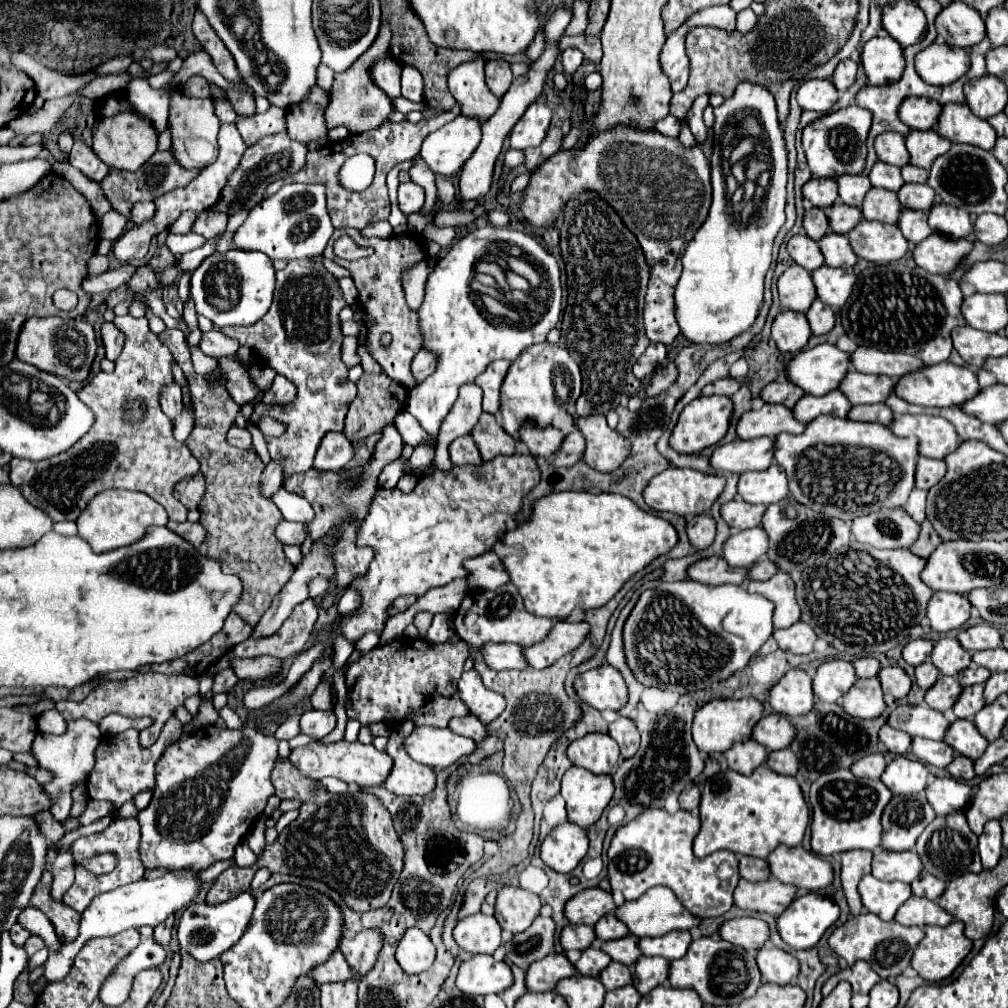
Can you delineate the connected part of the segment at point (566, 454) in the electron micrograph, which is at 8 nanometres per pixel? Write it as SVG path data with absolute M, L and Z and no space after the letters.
M576 430L562 440L558 452L552 454L548 460L552 466L572 466L582 458L582 452L584 452L584 438Z

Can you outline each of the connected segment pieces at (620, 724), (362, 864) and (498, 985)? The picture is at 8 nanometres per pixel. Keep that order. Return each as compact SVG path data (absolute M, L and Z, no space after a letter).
M618 718L610 724L608 734L618 742L622 758L632 758L640 746L640 734L636 724L630 718Z
M278 758L274 764L272 784L280 798L302 800L300 816L280 832L274 844L264 846L252 866L238 868L232 864L224 870L208 890L206 902L218 904L234 898L250 888L258 868L268 868L272 874L292 874L328 884L354 912L370 912L388 904L404 860L402 844L384 804L368 792L330 794L318 780L300 776L292 762L284 758Z
M474 954L460 964L456 986L468 994L498 994L512 986L514 978L506 962L494 960L490 954Z

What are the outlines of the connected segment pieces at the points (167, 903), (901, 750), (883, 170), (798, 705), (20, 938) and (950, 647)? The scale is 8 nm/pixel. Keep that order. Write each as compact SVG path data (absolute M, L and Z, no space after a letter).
M168 872L154 878L142 878L138 882L132 882L128 886L120 886L116 890L98 894L90 906L82 912L80 918L80 936L68 944L72 950L72 956L92 938L96 936L116 936L128 928L140 928L140 926L156 926L164 922L172 912L180 910L182 906L188 906L200 890L200 882L196 880L194 872Z
M884 724L880 728L878 738L886 746L886 750L892 754L906 754L910 750L910 742L912 742L912 738L906 732L900 732L888 724Z
M876 162L868 174L872 186L878 186L878 188L886 188L886 190L892 190L892 192L898 192L898 188L904 184L902 176L900 176L900 168L898 166L890 166L886 162Z
M800 668L788 670L786 676L772 686L770 706L782 716L800 716L810 712L814 706L812 678Z
M14 924L12 930L10 930L10 938L12 938L12 942L14 942L16 946L22 946L22 944L30 938L30 932L24 930L20 924Z
M942 636L934 642L930 662L940 670L940 674L956 676L972 664L972 658L970 652L966 652L954 636Z

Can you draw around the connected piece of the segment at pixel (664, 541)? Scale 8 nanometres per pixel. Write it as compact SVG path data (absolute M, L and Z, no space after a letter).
M566 490L538 498L532 514L502 536L508 548L502 564L530 614L566 618L574 608L606 604L630 576L676 542L678 534L668 520L640 510L626 496Z

